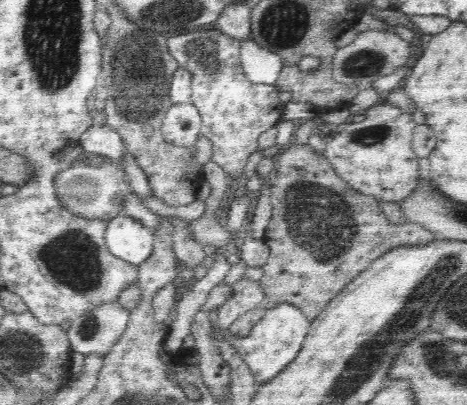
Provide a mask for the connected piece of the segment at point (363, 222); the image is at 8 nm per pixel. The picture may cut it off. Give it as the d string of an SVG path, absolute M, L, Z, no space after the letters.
M294 144L292 146L286 146L284 151L281 151L278 155L274 157L275 167L272 173L272 179L270 181L270 191L271 198L270 203L272 204L272 217L270 218L268 227L266 228L265 241L269 245L269 256L267 262L262 265L264 270L263 276L258 281L262 292L264 292L264 299L259 304L256 309L247 312L246 314L240 315L232 325L228 328L235 337L246 337L251 331L252 327L263 318L263 315L268 309L272 307L278 307L279 305L284 305L290 303L294 305L297 309L300 309L300 312L304 314L308 321L312 321L315 317L318 317L322 311L326 310L326 307L330 304L330 299L334 299L334 296L338 295L352 279L358 277L362 271L378 257L382 257L388 251L392 251L394 247L416 247L416 245L426 245L430 241L435 241L437 236L428 231L425 227L418 225L417 223L410 223L409 221L404 221L401 224L392 224L390 223L380 208L378 200L375 200L372 196L362 195L356 190L352 189L345 181L342 181L342 178L337 176L337 173L332 170L330 163L323 157L322 154L315 153L310 147L310 144Z

